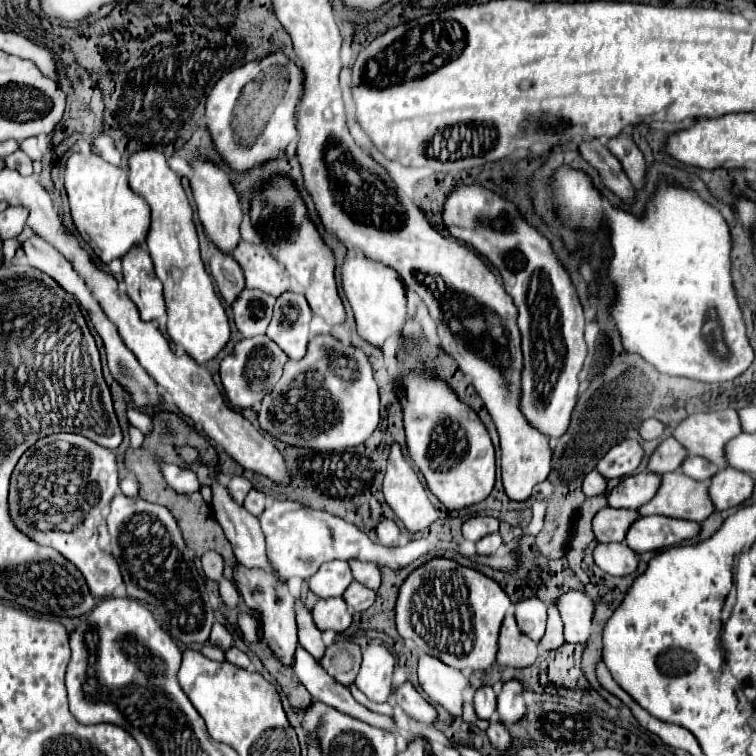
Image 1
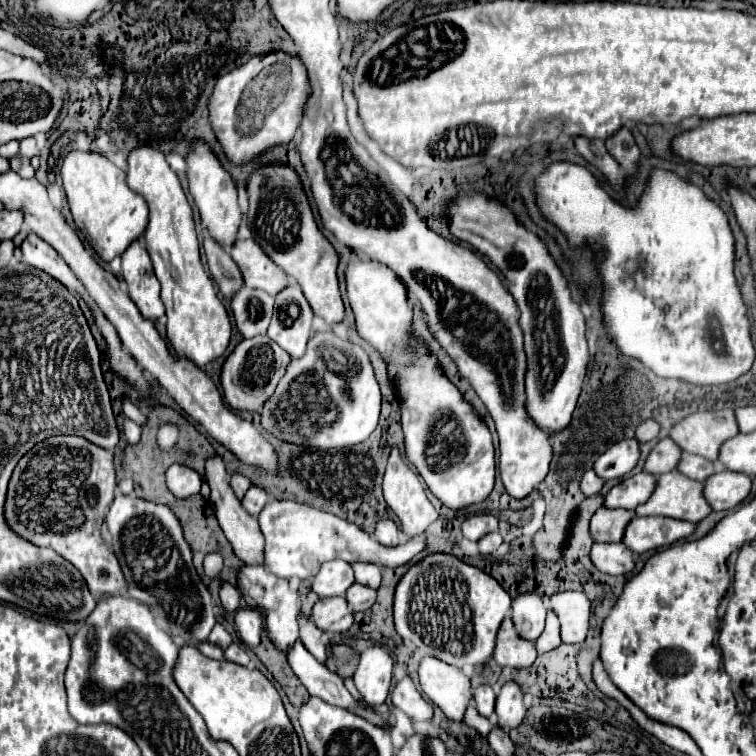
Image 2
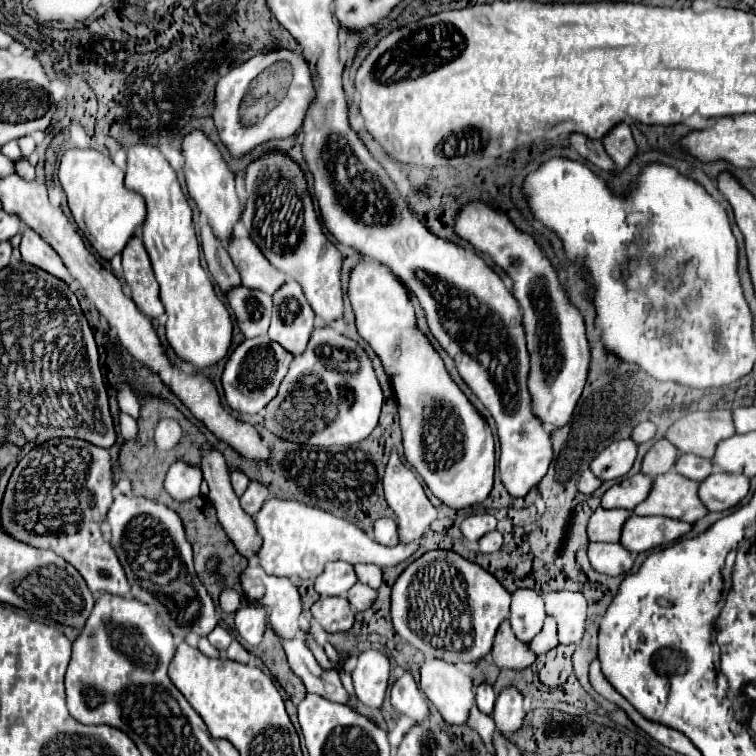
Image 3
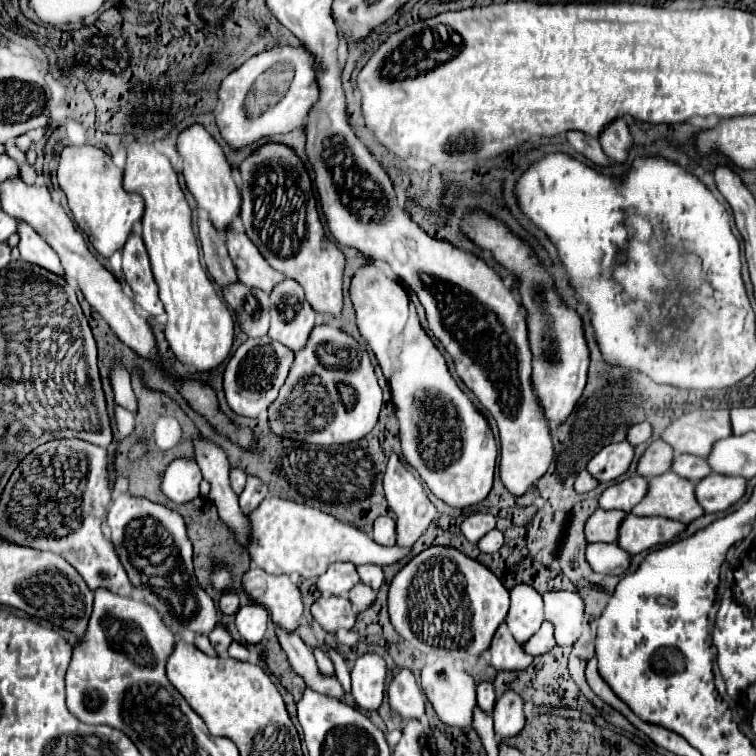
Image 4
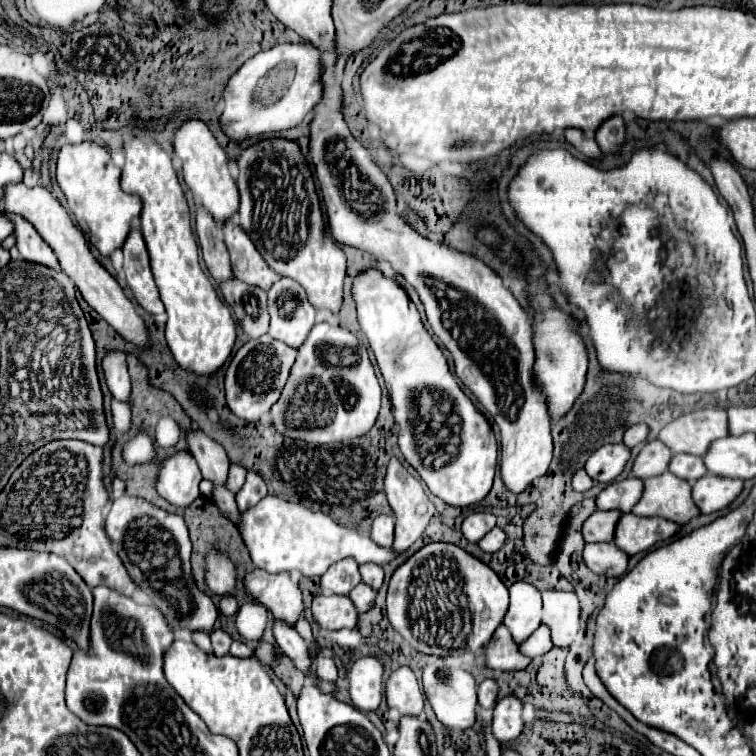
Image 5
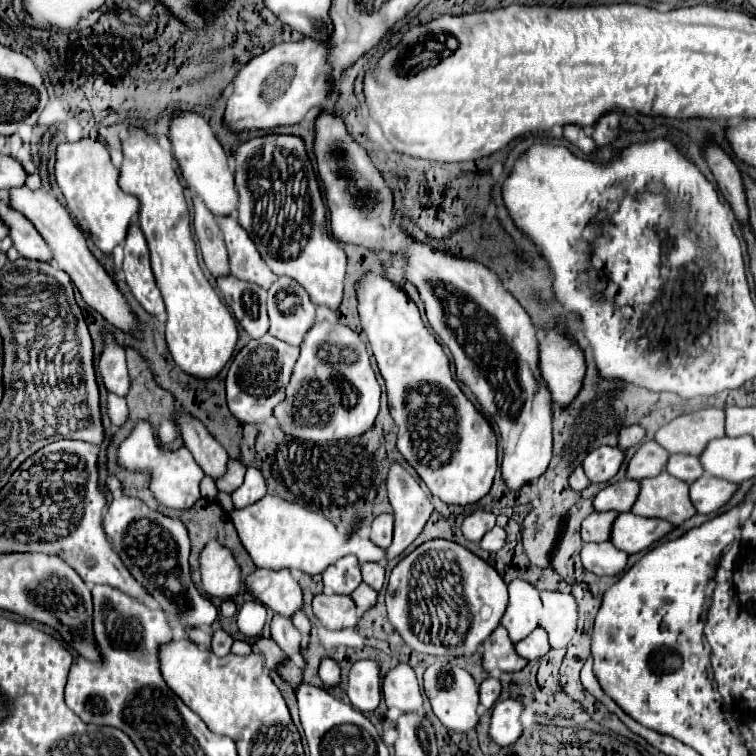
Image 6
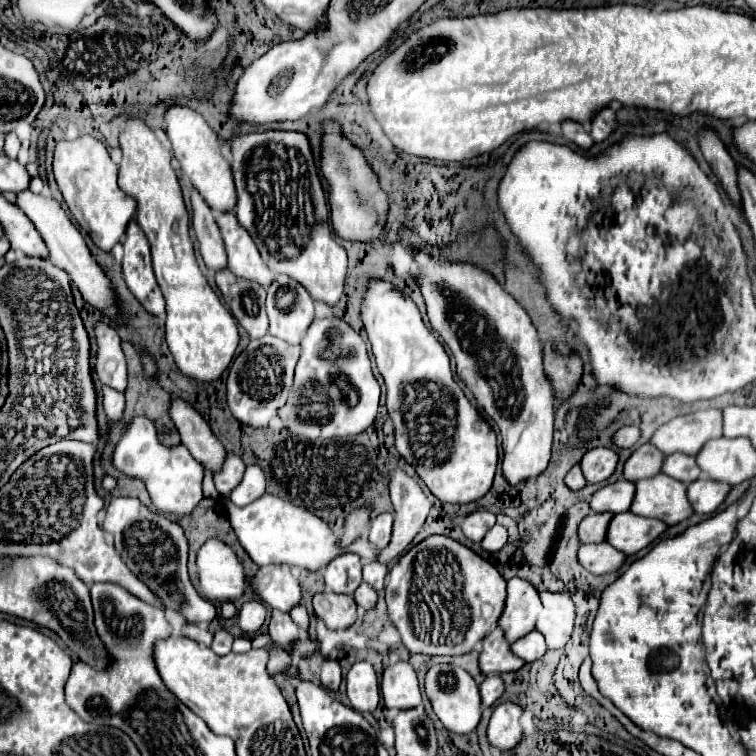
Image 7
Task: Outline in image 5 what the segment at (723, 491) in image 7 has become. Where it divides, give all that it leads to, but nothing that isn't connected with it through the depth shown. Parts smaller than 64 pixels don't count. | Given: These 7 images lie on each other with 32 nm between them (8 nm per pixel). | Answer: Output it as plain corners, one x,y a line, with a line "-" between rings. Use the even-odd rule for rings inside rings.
706,474
692,486
692,498
702,514
712,514
726,508
740,494
740,490
742,480
728,480

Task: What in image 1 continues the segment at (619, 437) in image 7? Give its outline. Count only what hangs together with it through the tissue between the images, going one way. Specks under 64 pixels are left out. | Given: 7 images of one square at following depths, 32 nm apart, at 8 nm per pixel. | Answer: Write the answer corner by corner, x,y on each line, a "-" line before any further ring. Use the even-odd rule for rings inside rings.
650,418
650,420
644,420
642,426
640,426
640,436
642,440
654,440
654,438
660,438
664,432
664,424

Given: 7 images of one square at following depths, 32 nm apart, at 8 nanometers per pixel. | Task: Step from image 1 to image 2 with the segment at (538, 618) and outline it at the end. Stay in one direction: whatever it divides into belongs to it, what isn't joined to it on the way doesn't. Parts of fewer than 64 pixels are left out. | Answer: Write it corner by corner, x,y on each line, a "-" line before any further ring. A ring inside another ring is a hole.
534,592
516,594
512,600
512,622
516,632
524,640
536,640
544,630
546,620
546,606
542,598

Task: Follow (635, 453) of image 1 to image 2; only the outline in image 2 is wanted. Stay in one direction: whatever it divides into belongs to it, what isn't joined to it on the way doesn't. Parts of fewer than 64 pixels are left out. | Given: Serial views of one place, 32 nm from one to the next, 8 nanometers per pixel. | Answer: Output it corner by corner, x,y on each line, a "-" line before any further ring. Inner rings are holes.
620,440
612,444
602,456
598,456
592,468
602,480
622,478
636,466
638,456
640,456
640,450
636,440

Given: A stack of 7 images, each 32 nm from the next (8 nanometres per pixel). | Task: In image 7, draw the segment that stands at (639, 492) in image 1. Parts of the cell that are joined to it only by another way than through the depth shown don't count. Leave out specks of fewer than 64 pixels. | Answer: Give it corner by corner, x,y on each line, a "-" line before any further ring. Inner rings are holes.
618,480
614,484
608,484
592,494
590,500
590,512
628,512
632,504
632,492
634,484
628,480

